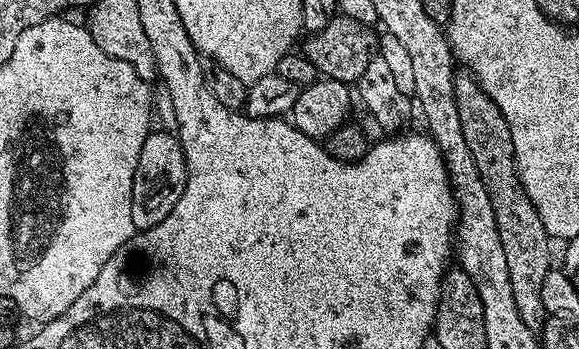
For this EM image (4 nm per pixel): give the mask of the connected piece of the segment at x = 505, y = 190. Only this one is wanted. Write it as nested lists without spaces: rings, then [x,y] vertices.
[[[463,68],[455,75],[455,99],[457,100],[457,117],[461,120],[461,133],[465,136],[465,144],[473,160],[477,160],[477,176],[481,176],[481,184],[485,184],[485,192],[489,192],[489,204],[493,204],[493,216],[497,216],[497,232],[501,232],[501,249],[505,251],[505,260],[509,264],[509,284],[513,284],[513,300],[517,300],[517,312],[521,312],[521,320],[533,331],[538,331],[549,315],[541,304],[541,284],[545,284],[545,276],[553,268],[551,262],[551,246],[553,240],[545,232],[545,224],[541,224],[541,216],[537,216],[537,208],[533,208],[533,200],[525,192],[515,167],[513,152],[513,136],[509,132],[509,124],[505,116],[501,116],[501,108],[489,100],[485,88],[476,80],[470,70]]]

